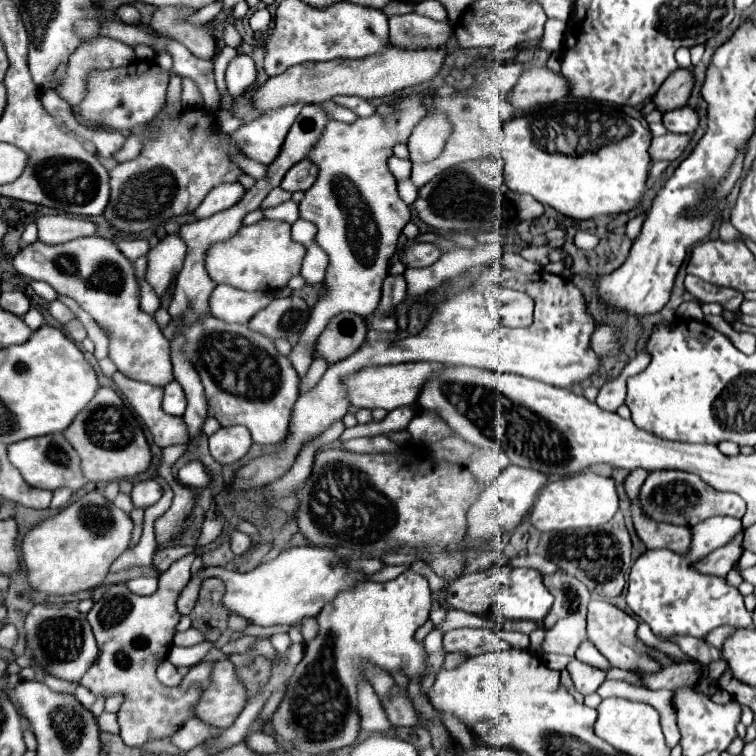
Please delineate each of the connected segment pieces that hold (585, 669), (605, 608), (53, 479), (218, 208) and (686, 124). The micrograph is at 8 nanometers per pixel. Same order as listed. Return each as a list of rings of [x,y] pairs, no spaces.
[[[572,660],[568,664],[568,672],[572,676],[572,682],[576,686],[576,690],[582,694],[582,696],[588,696],[588,694],[594,694],[600,684],[606,680],[606,674],[598,668],[592,668],[588,664],[582,664],[578,660]]]
[[[592,600],[588,604],[588,638],[600,650],[600,654],[604,654],[608,658],[608,662],[612,666],[628,670],[628,672],[650,674],[650,672],[658,672],[664,666],[674,664],[672,656],[668,656],[666,652],[646,646],[636,636],[636,630],[638,630],[638,620],[634,620],[624,610],[612,606],[608,602],[602,602],[602,600]]]
[[[58,432],[10,444],[8,446],[8,460],[20,470],[22,478],[34,488],[56,490],[60,486],[68,486],[70,490],[78,490],[84,486],[84,476],[80,470],[80,458],[78,458],[76,450]]]
[[[222,184],[208,192],[208,196],[202,200],[202,204],[194,210],[196,220],[204,220],[216,212],[222,212],[224,208],[232,208],[232,204],[238,204],[244,198],[244,186],[234,184]]]
[[[682,106],[682,108],[666,112],[664,118],[662,118],[662,124],[666,126],[668,132],[692,134],[696,130],[696,126],[698,126],[698,114],[690,106]]]

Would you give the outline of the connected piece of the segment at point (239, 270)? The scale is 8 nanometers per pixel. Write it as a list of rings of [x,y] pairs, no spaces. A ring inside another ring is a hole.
[[[264,218],[252,226],[242,226],[234,238],[214,244],[206,254],[206,268],[216,284],[276,292],[278,288],[284,288],[292,276],[298,276],[304,254],[306,250],[290,238],[288,222]]]

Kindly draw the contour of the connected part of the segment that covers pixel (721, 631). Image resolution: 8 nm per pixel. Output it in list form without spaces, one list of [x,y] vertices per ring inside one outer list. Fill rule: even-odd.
[[[720,626],[720,628],[714,628],[712,632],[708,632],[708,636],[704,638],[710,646],[722,646],[722,642],[730,636],[734,632],[734,628],[732,626]]]

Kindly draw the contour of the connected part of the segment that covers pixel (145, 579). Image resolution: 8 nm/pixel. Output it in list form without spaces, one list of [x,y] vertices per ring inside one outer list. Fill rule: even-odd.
[[[140,576],[140,578],[132,578],[132,580],[128,580],[128,588],[134,590],[136,594],[148,596],[148,594],[156,592],[156,588],[158,588],[158,578],[156,578],[156,576]]]

